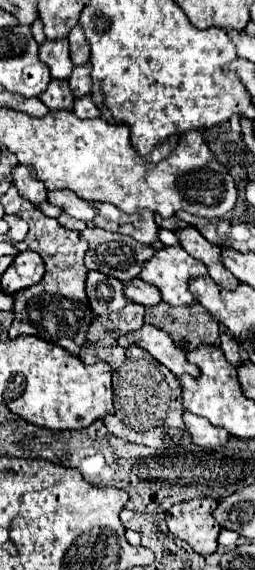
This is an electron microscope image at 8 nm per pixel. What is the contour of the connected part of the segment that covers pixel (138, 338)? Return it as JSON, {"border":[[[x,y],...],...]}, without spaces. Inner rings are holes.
{"border":[[[144,324],[140,330],[120,336],[118,338],[120,346],[128,346],[128,344],[136,344],[140,348],[144,348],[146,352],[150,352],[160,364],[164,364],[172,374],[176,374],[178,378],[182,374],[190,374],[190,376],[200,376],[198,366],[190,364],[184,356],[184,352],[174,344],[174,340],[168,336],[168,332],[154,328],[150,324]]]}

